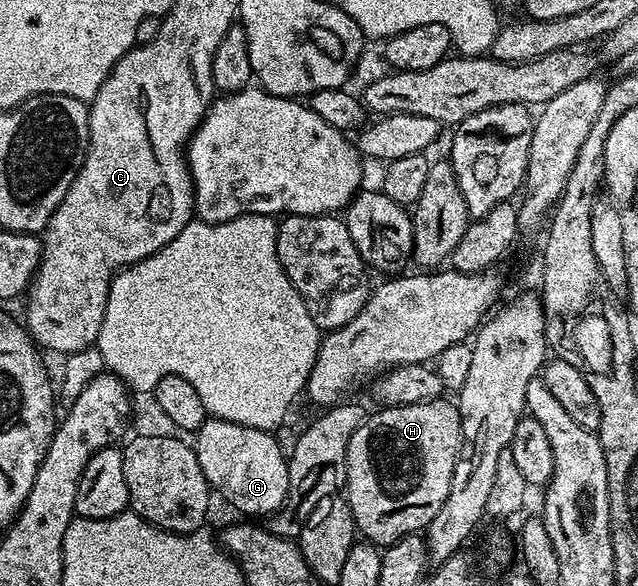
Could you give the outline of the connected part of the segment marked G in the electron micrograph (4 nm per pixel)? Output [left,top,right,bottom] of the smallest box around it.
[192,417,289,519]

